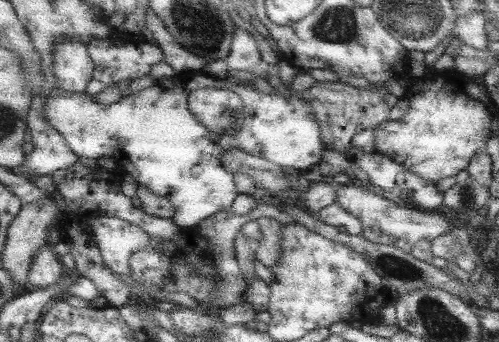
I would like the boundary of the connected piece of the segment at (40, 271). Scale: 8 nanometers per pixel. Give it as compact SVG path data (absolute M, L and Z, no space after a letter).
M54 245L42 247L40 253L36 255L32 269L30 269L30 281L28 281L28 291L38 291L38 289L50 289L60 285L64 277L64 265L60 257L54 253Z

